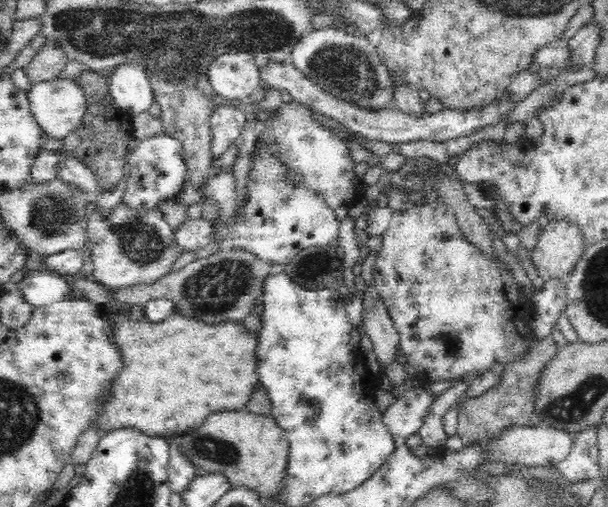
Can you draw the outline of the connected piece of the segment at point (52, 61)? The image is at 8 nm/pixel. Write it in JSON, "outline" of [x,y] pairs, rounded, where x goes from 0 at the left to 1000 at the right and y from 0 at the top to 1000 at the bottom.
{"outline":[[[72,89],[38,140],[44,146],[44,158],[54,168],[64,162],[79,162],[100,144],[112,120],[104,95],[90,89]]]}

